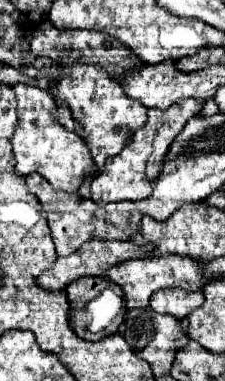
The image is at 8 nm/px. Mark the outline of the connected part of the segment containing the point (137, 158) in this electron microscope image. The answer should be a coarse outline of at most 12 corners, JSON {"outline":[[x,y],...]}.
{"outline":[[204,102],[150,110],[92,180],[92,200],[140,200],[156,166]]}

